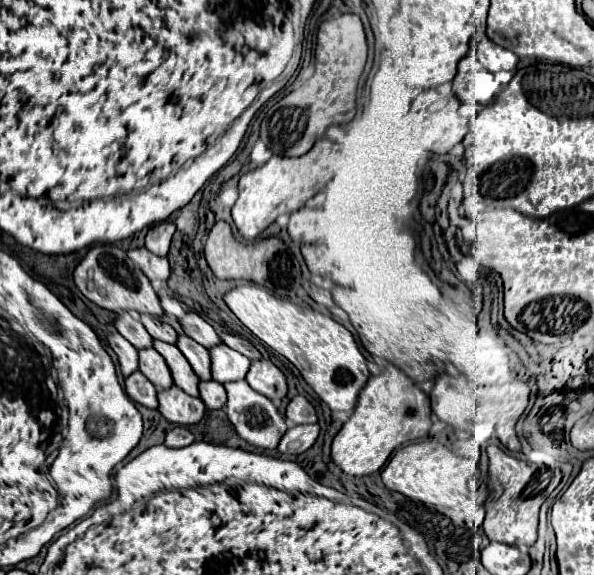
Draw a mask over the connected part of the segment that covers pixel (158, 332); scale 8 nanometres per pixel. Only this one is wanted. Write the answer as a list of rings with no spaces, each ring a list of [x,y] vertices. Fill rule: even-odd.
[[[141,315],[141,323],[145,325],[145,329],[149,331],[149,335],[153,339],[159,339],[159,341],[165,341],[165,343],[175,343],[177,341],[175,329],[167,323],[163,323],[161,319],[157,319],[153,315]]]

